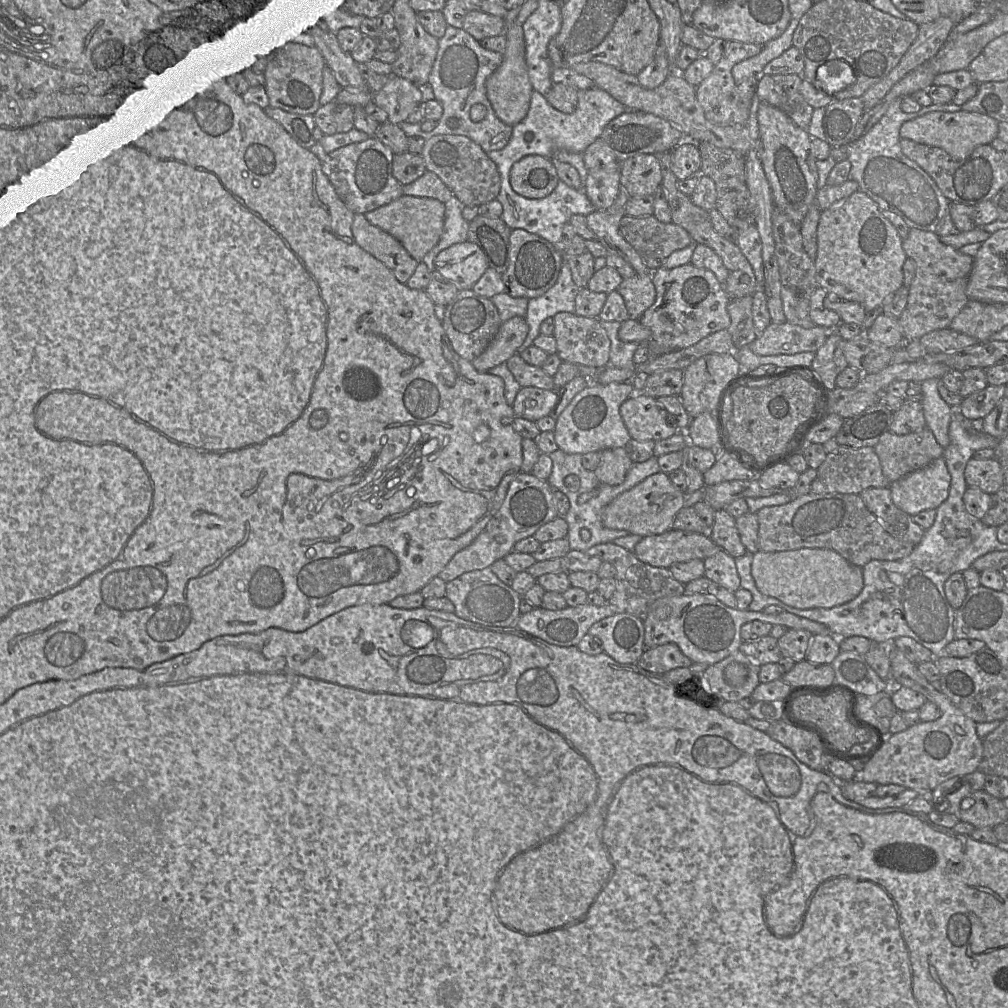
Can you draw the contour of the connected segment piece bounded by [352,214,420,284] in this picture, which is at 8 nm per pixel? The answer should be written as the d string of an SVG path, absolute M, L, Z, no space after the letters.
M365 214L354 215L352 234L356 243L387 266L402 284L407 283L420 263L396 238L372 225Z

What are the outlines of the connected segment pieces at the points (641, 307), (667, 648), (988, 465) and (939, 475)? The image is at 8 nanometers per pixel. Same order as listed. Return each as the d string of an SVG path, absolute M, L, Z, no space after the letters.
M636 273L634 277L625 278L616 291L622 296L630 319L638 320L656 298L651 274Z
M673 643L645 649L637 665L654 674L664 674L676 668L690 667L692 661Z
M972 457L967 462L964 476L968 486L976 487L990 495L1005 486L1003 470L997 458Z
M942 457L890 484L896 507L910 516L936 510L949 495L951 475Z

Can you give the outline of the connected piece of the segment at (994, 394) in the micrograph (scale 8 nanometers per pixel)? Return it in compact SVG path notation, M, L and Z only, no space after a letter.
M988 385L964 397L958 412L969 420L981 420L1005 396L1005 385Z

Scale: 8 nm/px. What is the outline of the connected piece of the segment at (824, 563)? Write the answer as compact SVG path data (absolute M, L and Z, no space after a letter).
M803 548L754 553L751 574L758 590L798 609L832 608L855 599L862 591L862 567L849 563L831 549Z

